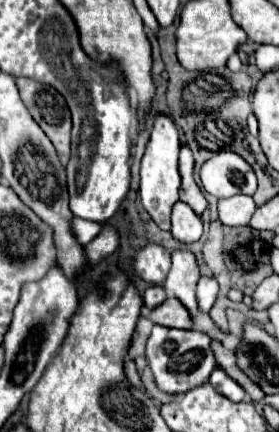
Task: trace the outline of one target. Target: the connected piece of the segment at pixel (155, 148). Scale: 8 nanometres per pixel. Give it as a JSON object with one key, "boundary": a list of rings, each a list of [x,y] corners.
{"boundary":[[[156,115],[154,119],[154,129],[150,135],[150,141],[146,145],[146,153],[142,159],[142,183],[140,183],[140,199],[144,209],[150,213],[154,223],[160,229],[170,229],[170,213],[174,203],[178,201],[178,191],[180,191],[180,175],[178,175],[178,129],[172,123],[170,117],[166,115]]]}

